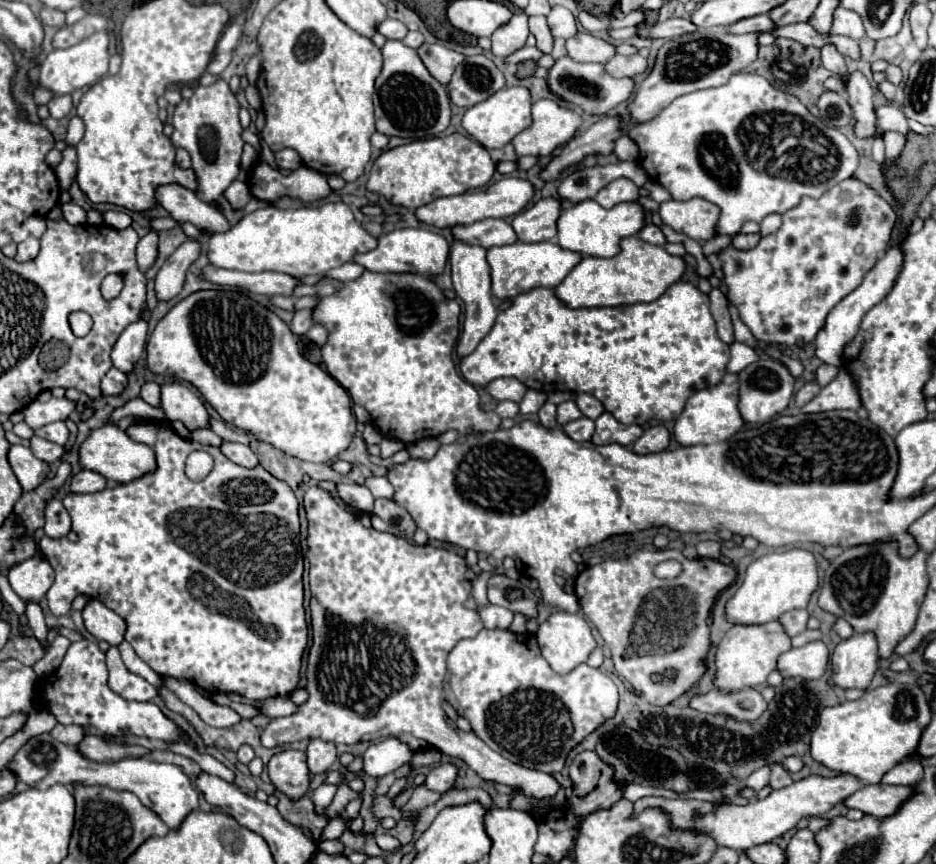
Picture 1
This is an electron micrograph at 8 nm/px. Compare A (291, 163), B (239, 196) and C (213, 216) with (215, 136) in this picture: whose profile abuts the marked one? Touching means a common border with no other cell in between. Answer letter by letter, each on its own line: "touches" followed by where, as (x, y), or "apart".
A: apart
B: touches (229, 184)
C: touches (200, 199)

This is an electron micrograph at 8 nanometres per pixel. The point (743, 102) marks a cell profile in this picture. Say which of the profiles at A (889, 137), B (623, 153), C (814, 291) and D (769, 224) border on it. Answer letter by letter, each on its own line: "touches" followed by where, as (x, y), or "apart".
A: apart
B: touches (635, 143)
C: touches (819, 196)
D: touches (769, 214)

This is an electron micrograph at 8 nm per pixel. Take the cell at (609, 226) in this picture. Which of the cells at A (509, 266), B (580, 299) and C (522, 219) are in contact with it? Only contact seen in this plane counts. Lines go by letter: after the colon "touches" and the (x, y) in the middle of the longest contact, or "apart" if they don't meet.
A: touches (568, 248)
B: touches (615, 254)
C: touches (556, 222)

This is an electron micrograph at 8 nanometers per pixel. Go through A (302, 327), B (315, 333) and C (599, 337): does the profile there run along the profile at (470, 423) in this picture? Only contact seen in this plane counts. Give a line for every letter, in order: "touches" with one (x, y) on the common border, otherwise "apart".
A: touches (313, 316)
B: touches (328, 332)
C: touches (464, 377)

